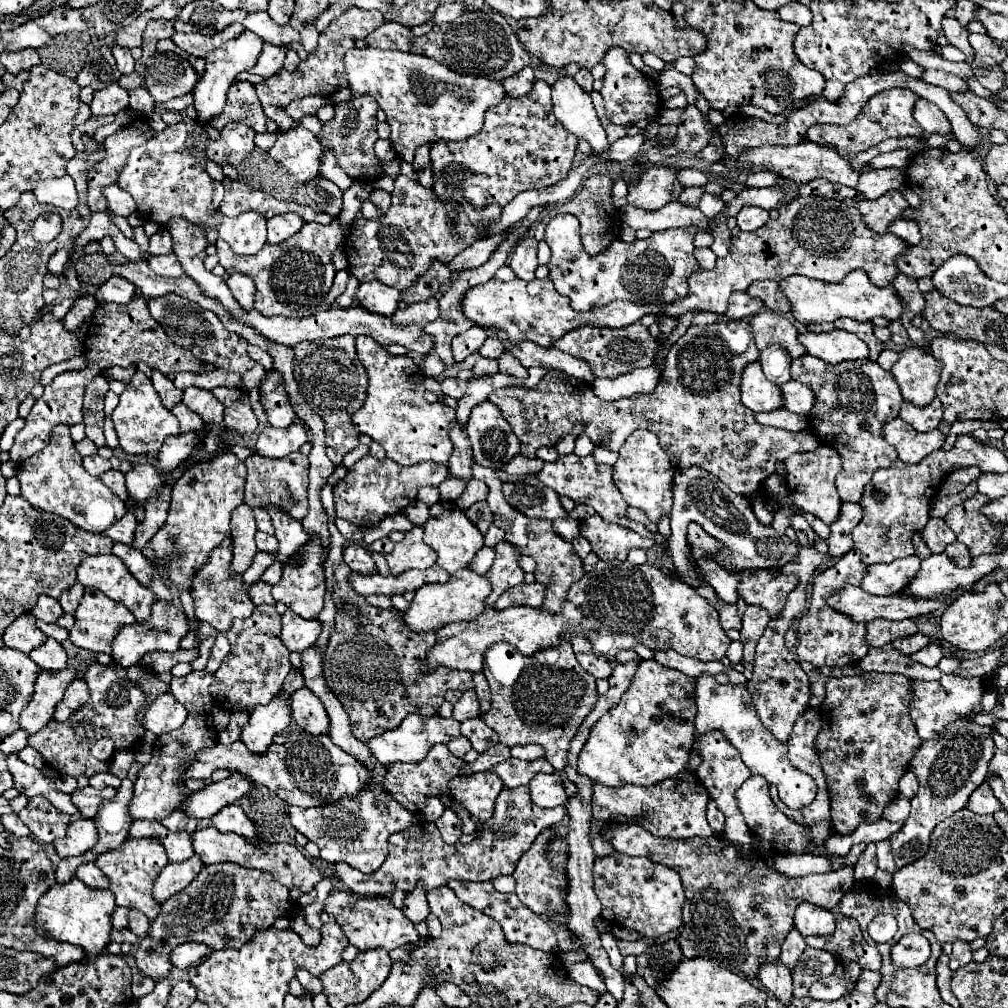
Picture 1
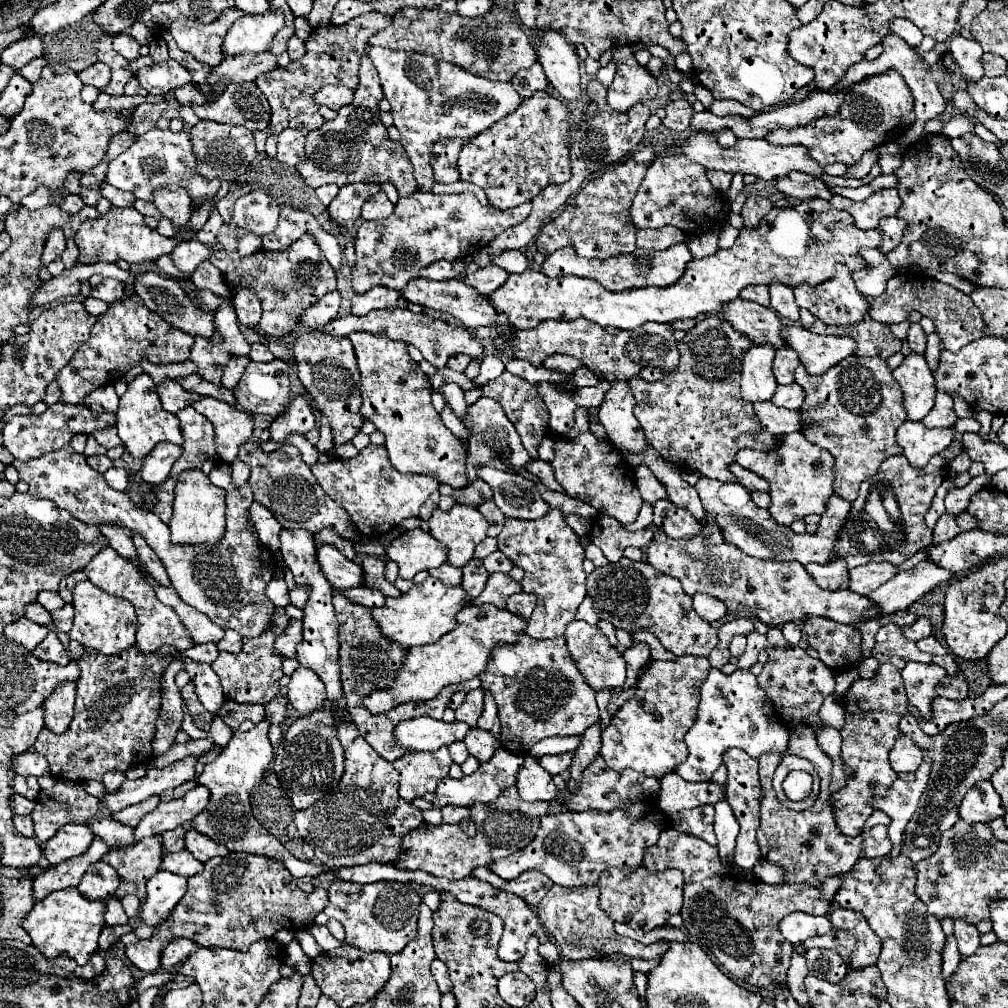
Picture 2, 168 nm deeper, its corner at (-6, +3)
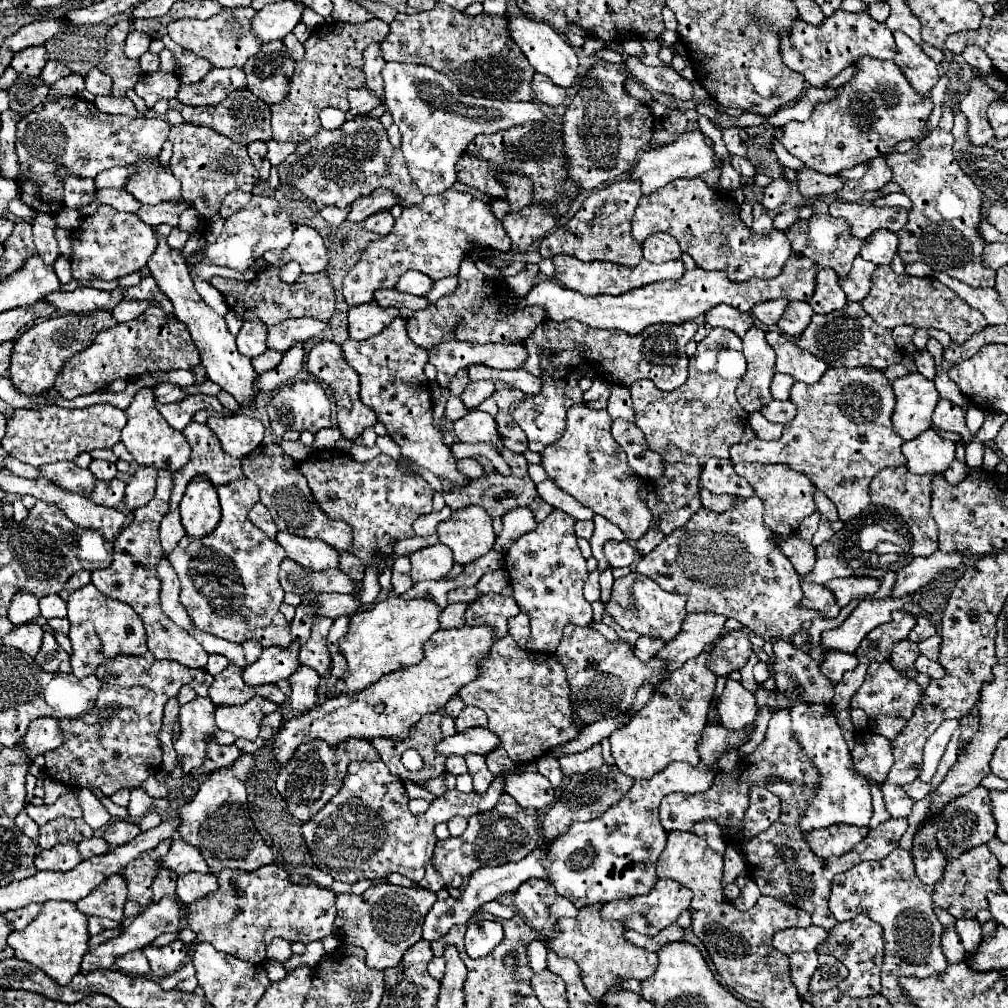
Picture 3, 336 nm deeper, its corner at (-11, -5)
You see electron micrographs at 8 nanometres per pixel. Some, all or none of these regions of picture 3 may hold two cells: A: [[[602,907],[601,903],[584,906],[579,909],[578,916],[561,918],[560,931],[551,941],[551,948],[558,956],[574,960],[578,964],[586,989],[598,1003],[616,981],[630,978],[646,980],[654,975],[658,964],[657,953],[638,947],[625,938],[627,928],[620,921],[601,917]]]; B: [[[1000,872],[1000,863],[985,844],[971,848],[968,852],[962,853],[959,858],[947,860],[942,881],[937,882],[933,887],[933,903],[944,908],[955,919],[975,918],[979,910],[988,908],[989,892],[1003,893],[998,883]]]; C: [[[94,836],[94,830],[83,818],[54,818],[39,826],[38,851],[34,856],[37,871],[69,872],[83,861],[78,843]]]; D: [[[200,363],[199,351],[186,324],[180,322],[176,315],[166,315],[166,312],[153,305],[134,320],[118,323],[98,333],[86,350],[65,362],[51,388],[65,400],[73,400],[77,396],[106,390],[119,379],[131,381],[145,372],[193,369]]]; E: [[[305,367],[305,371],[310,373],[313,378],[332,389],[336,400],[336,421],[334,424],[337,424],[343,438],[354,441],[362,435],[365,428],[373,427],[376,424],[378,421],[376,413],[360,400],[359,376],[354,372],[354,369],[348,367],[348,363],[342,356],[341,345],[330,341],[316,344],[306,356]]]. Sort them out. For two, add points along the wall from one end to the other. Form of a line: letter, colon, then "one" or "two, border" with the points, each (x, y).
A: one
B: one
C: two, border (76, 845), (72, 841), (68, 841), (56, 843), (49, 848), (38, 849)
D: one
E: one

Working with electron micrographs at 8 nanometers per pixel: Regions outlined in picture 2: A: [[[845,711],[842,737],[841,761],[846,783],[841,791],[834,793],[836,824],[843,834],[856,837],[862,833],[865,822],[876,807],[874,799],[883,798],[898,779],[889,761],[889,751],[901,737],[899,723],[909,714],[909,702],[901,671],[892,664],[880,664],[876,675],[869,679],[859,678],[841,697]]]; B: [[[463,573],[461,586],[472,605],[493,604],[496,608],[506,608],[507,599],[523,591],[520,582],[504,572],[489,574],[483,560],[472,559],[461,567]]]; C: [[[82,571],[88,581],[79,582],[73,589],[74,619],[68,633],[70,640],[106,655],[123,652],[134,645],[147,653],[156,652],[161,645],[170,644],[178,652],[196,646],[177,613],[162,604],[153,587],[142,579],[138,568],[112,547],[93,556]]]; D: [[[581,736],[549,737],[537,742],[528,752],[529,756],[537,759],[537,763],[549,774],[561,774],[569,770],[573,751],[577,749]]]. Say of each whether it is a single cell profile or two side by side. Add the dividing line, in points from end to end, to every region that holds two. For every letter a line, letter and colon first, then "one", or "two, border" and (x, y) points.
A: one
B: two, border (490, 575), (482, 590), (470, 601)
C: two, border (88, 581), (108, 593), (123, 597), (132, 605), (137, 618), (136, 644)
D: two, border (571, 752), (544, 754), (535, 758)

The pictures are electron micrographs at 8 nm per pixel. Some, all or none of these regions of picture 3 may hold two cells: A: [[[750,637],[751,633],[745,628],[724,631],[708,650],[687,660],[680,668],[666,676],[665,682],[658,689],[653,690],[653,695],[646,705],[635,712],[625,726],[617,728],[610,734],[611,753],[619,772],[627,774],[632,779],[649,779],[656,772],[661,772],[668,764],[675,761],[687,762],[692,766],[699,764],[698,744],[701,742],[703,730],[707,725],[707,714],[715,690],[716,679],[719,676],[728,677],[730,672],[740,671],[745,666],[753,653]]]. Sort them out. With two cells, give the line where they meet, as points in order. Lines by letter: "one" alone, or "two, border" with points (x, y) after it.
A: two, border (708, 650), (709, 654), (705, 664), (717, 676)

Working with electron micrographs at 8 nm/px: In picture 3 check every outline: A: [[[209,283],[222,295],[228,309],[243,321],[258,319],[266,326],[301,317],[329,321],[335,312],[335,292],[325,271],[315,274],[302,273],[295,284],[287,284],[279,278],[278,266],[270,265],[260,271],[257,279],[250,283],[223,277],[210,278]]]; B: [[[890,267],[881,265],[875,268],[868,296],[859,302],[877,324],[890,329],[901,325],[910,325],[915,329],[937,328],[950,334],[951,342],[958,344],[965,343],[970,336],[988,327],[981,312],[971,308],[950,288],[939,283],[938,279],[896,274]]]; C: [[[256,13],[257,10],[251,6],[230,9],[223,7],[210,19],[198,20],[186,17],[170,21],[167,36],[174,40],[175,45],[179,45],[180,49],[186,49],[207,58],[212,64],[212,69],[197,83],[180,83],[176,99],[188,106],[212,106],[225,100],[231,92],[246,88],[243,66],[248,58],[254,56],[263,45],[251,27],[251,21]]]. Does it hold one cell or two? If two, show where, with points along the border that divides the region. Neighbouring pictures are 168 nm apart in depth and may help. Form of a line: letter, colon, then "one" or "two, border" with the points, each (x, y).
A: one
B: one
C: two, border (212, 67), (224, 68), (235, 66), (242, 69)

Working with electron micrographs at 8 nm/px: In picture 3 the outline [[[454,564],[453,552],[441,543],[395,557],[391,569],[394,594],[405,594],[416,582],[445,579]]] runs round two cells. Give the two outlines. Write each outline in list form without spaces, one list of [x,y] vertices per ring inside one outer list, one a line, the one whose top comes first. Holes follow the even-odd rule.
[[[444,544],[423,547],[409,554],[412,581],[438,581],[445,579],[454,567],[453,552]]]
[[[409,555],[395,557],[392,563],[392,585],[395,595],[401,596],[414,587],[411,578],[411,563]]]

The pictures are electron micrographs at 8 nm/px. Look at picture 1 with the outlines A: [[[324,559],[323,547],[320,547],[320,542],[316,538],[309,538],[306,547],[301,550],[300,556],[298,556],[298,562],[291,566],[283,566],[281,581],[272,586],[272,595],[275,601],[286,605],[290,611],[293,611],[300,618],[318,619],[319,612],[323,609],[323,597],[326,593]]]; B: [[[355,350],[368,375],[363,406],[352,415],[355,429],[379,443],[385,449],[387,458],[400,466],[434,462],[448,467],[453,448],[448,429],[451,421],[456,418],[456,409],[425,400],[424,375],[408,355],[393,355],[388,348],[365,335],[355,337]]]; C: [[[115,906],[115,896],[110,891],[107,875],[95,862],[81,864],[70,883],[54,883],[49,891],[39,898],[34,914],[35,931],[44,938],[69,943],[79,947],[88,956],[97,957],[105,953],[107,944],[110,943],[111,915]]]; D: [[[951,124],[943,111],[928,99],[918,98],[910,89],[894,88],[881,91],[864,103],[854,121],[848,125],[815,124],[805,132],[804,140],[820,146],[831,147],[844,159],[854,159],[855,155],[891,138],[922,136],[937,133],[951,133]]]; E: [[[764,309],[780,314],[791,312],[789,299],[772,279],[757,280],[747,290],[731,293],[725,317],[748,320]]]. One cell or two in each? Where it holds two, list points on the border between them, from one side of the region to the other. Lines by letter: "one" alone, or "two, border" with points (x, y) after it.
A: one
B: one
C: two, border (74, 878), (78, 878), (91, 888), (109, 889)
D: two, border (918, 98), (914, 102), (911, 114), (923, 134)
E: two, border (746, 290), (748, 294), (757, 296), (765, 308)

